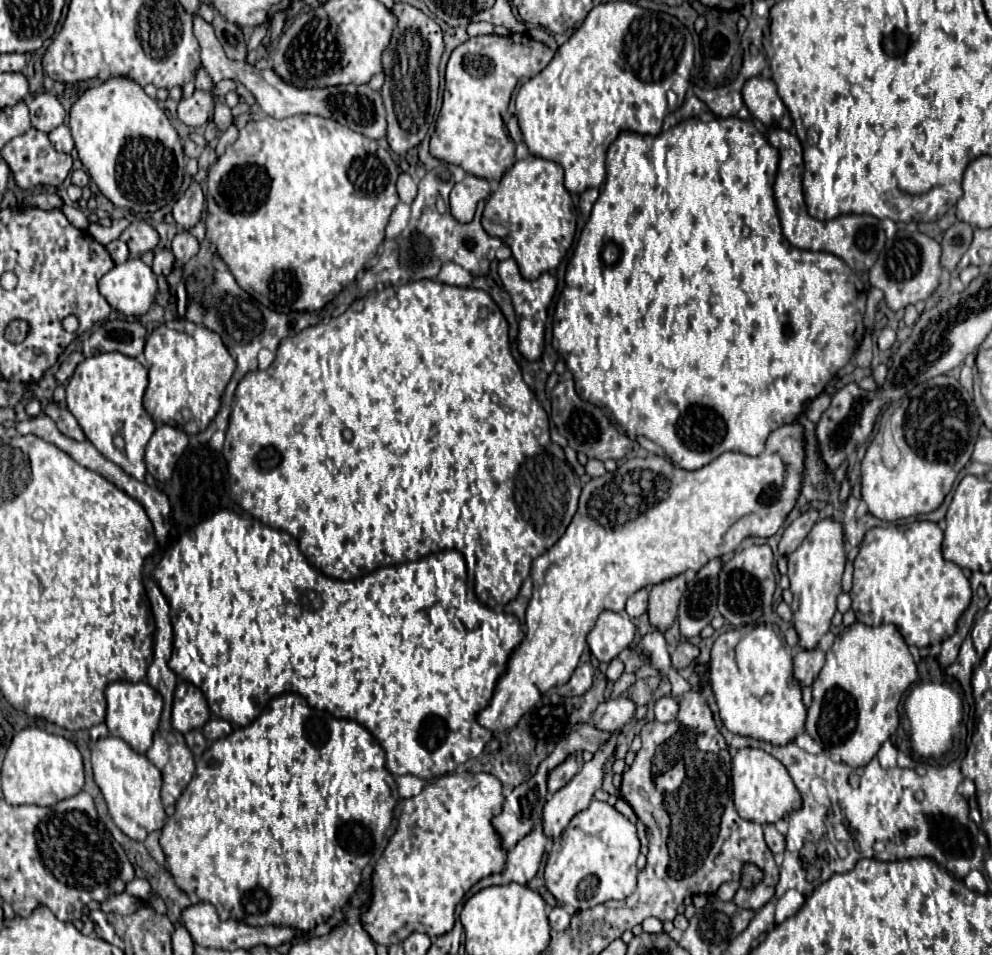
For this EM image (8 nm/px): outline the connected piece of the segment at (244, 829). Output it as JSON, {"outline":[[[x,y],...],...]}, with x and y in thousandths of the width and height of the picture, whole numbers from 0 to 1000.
{"outline":[[[290,725],[274,731],[268,746],[258,752],[252,760],[236,764],[230,773],[222,773],[222,777],[216,777],[204,790],[204,794],[198,798],[198,808],[194,817],[183,829],[181,838],[177,840],[177,850],[168,858],[163,867],[161,886],[167,894],[169,911],[179,930],[188,936],[198,936],[200,942],[212,945],[224,963],[236,961],[252,970],[284,968],[302,976],[310,976],[321,968],[329,965],[341,951],[347,951],[353,938],[359,934],[359,924],[365,924],[365,911],[379,896],[385,880],[389,880],[389,871],[395,863],[397,846],[401,842],[399,827],[399,817],[389,804],[389,790],[367,760],[357,754],[337,752],[333,748],[331,752],[323,752],[321,746],[315,746],[313,739],[306,737],[306,731],[302,731],[302,727],[296,729],[294,725]]]}

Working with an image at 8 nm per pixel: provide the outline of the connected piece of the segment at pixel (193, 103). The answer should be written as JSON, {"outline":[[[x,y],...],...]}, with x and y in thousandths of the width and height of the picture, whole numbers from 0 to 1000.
{"outline":[[[198,94],[192,103],[183,103],[179,109],[179,124],[188,130],[188,132],[204,132],[212,126],[216,115],[216,105],[214,105],[214,96],[210,94]]]}

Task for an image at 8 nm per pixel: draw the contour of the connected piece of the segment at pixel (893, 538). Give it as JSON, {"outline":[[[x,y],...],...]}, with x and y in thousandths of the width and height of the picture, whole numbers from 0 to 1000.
{"outline":[[[923,545],[915,551],[879,553],[867,570],[867,578],[861,586],[861,609],[857,618],[859,639],[863,647],[875,655],[901,653],[917,676],[938,676],[940,670],[954,670],[964,662],[968,643],[976,637],[980,627],[977,606],[968,593],[952,586],[950,582],[950,555],[944,547]]]}

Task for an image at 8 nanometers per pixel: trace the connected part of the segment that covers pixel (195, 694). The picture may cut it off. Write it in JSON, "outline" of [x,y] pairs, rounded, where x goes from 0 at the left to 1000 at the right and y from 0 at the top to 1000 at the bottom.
{"outline":[[[181,714],[175,725],[175,739],[173,739],[173,760],[188,769],[192,764],[204,762],[212,754],[212,741],[202,725],[202,720],[194,718],[192,714]]]}

